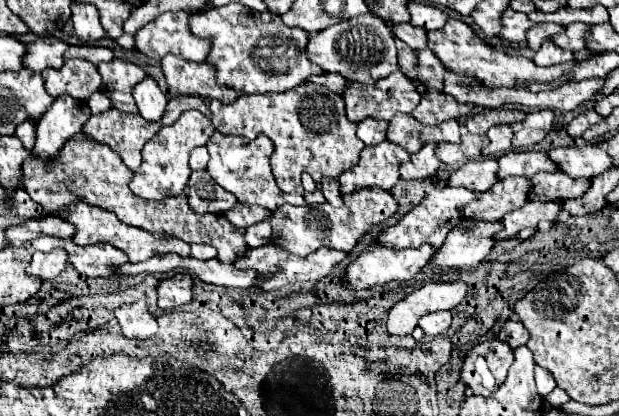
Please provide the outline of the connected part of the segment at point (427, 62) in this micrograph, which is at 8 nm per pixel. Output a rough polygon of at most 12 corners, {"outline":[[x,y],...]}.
{"outline":[[430,48],[416,50],[418,80],[442,92],[444,66]]}

